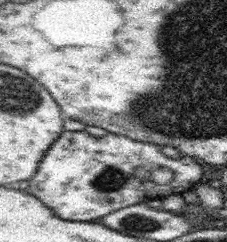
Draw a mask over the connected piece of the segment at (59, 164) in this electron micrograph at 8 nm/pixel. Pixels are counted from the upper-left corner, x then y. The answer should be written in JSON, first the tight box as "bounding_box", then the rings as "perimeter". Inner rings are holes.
{"bounding_box":[31,129,203,222],"perimeter":[[[85,129],[65,130],[43,156],[37,174],[31,178],[31,192],[59,218],[89,222],[152,198],[182,194],[200,183],[202,176],[203,167],[194,158],[167,151],[155,143],[136,141],[115,133],[95,137]],[[141,166],[166,166],[173,171],[173,180],[166,185],[158,185],[152,180],[141,182],[135,173]]]}

